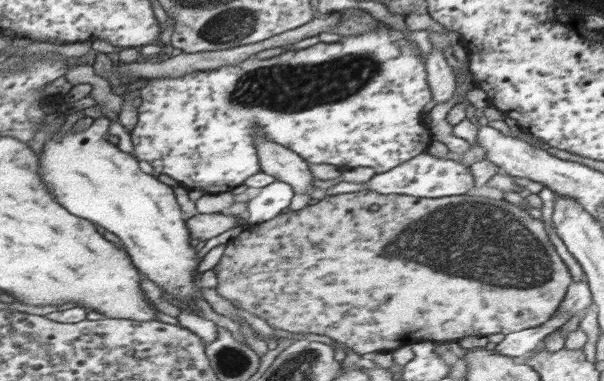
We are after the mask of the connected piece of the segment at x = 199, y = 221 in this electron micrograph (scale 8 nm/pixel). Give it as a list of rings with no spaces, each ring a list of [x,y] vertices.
[[[222,213],[198,214],[188,217],[186,222],[191,228],[193,238],[201,241],[210,241],[210,239],[222,235],[224,231],[240,225],[236,217],[222,215]]]

